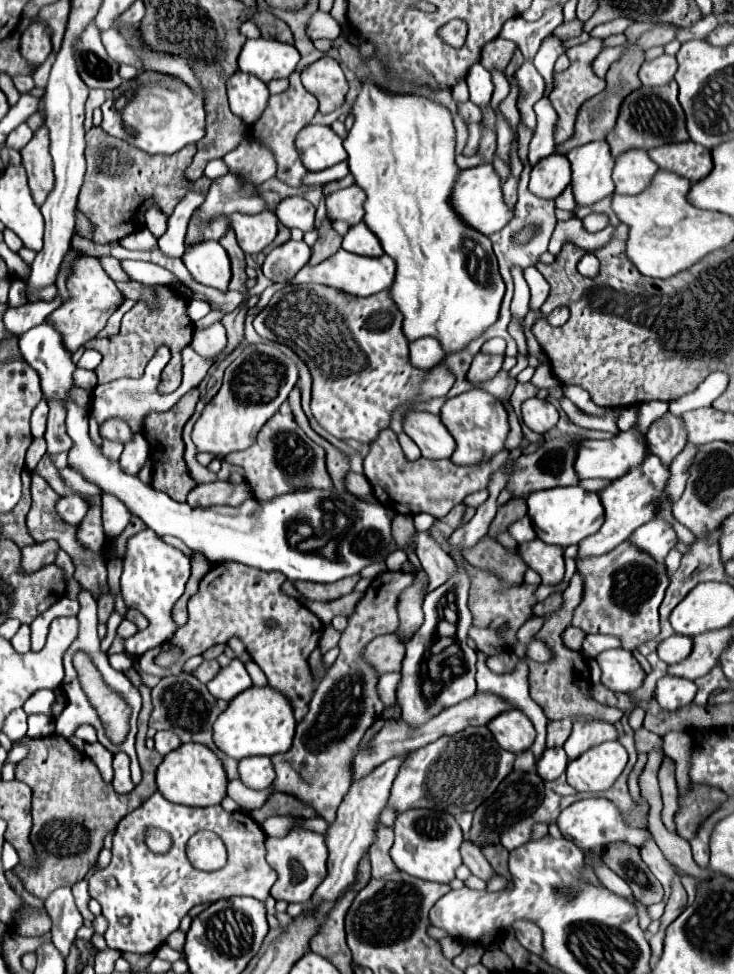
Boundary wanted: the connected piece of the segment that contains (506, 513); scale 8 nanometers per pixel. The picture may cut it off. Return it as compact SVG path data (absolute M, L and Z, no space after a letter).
M517 496L517 498L511 498L507 504L499 506L499 510L497 510L497 516L495 516L495 518L493 518L493 522L491 522L489 536L491 536L491 538L495 538L495 534L497 534L497 532L501 532L501 530L507 530L511 522L519 520L519 518L521 518L521 516L525 516L525 514L527 514L525 498L521 498L521 496Z

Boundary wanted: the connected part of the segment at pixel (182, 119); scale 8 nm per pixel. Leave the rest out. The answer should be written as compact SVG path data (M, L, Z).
M143 70L133 80L111 90L103 110L103 130L121 138L147 154L175 154L187 144L197 144L205 136L205 108L199 94L185 82L155 70Z

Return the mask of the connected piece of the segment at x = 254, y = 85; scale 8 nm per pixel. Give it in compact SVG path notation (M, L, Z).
M237 70L227 80L227 98L231 112L237 114L249 126L263 114L269 100L269 90L253 74Z

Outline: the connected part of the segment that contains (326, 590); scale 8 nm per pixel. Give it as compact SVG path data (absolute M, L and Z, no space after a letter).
M349 576L349 578L333 582L333 584L295 582L295 588L299 590L299 594L303 594L311 602L331 602L331 600L337 600L337 598L353 592L353 588L359 580L361 580L361 576Z

